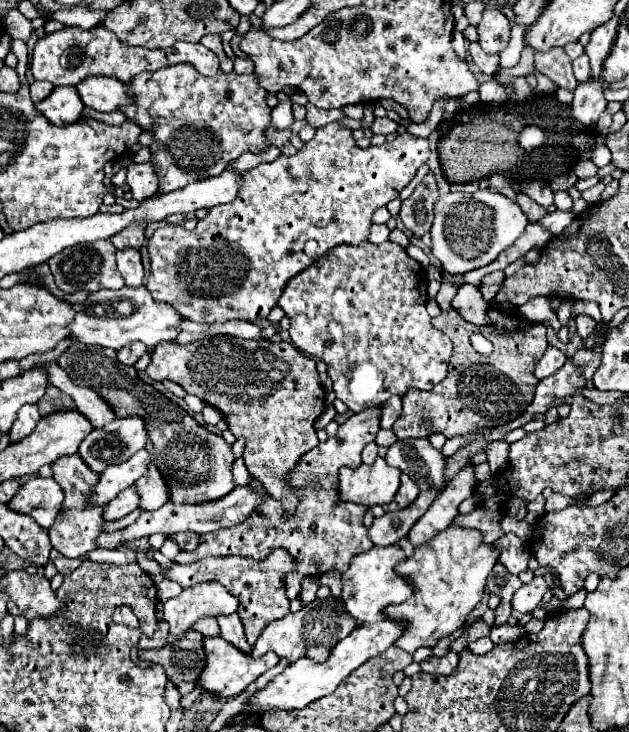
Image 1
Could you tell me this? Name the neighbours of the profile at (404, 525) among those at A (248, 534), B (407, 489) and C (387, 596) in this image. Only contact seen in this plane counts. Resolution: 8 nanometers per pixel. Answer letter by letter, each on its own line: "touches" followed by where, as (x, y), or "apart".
A: touches (369, 538)
B: touches (404, 507)
C: touches (386, 545)

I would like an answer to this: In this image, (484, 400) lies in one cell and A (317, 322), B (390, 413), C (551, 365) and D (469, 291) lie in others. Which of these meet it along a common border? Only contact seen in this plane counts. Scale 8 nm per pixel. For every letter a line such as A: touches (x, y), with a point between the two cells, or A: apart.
A: touches (448, 363)
B: touches (400, 413)
C: touches (537, 362)
D: touches (468, 321)

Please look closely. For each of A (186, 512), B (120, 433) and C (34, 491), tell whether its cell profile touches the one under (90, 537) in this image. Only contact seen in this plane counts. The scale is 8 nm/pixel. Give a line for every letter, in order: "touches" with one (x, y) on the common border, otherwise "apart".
A: touches (97, 538)
B: touches (87, 464)
C: touches (61, 489)

